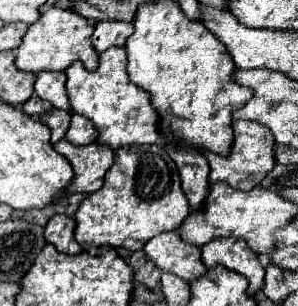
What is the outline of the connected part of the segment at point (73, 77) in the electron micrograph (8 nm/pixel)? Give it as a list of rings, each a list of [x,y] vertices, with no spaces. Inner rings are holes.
[[[102,21],[96,23],[92,45],[100,55],[100,67],[96,71],[88,71],[82,61],[74,61],[66,69],[66,91],[70,99],[70,111],[84,115],[94,121],[98,131],[98,143],[110,149],[140,145],[140,143],[156,143],[160,139],[160,117],[152,105],[152,97],[134,85],[126,73],[126,51],[124,43],[134,33],[132,23],[124,21]]]

